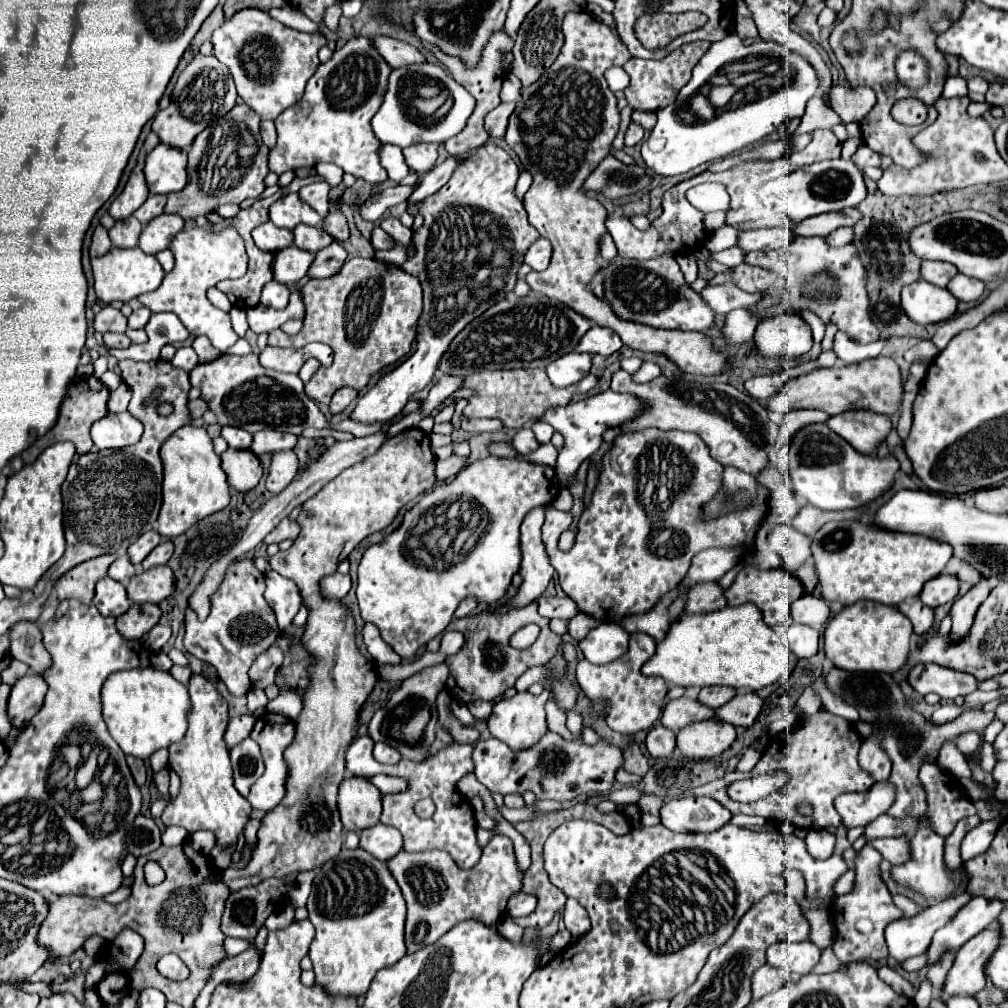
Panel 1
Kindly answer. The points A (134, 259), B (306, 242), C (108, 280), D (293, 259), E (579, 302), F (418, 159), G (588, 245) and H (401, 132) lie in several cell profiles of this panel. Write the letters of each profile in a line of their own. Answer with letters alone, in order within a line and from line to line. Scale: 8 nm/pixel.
A C
B
D
E G
F
H

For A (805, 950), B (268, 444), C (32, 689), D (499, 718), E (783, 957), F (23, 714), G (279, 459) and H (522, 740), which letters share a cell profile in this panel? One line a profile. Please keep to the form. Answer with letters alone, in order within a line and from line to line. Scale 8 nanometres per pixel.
A E
B
C F
D H
G

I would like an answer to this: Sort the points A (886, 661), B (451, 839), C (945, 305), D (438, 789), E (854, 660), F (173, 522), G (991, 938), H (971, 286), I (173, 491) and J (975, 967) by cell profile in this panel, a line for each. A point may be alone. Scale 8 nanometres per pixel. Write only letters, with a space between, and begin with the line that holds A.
A E
B D
C
F I
G J
H

